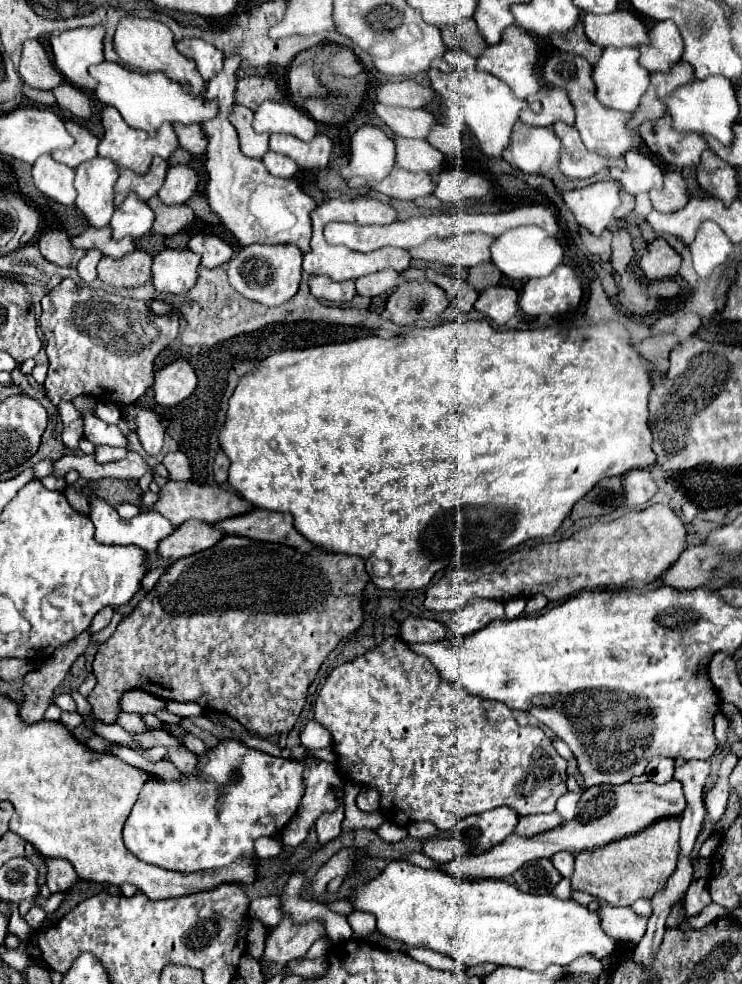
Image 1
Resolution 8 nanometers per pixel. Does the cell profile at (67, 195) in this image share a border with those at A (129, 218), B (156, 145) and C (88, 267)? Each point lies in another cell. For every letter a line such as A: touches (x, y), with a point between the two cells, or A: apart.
A: apart
B: apart
C: apart

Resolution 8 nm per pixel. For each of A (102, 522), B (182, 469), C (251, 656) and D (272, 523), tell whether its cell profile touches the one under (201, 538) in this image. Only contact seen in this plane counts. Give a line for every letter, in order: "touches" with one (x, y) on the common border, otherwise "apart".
A: touches (165, 537)
B: apart
C: touches (202, 550)
D: touches (220, 530)

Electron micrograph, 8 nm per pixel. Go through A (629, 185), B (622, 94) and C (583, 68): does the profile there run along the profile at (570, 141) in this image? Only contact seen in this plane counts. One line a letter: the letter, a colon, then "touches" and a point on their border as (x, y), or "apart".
A: touches (618, 166)
B: apart
C: touches (590, 150)

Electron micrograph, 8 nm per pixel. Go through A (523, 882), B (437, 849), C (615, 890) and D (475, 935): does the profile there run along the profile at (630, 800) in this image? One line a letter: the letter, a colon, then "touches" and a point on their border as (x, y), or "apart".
A: touches (528, 862)
B: touches (456, 858)
C: touches (627, 835)
D: touches (473, 880)

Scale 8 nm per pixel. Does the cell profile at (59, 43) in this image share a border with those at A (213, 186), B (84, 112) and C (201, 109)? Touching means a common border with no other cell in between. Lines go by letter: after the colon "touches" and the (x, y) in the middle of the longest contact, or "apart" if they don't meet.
A: apart
B: touches (76, 86)
C: touches (92, 76)

